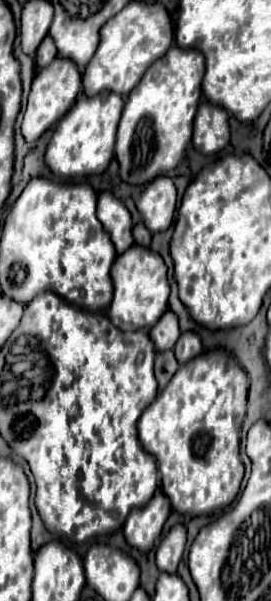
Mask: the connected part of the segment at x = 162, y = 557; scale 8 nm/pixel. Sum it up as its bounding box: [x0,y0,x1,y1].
[156,524,186,572]

